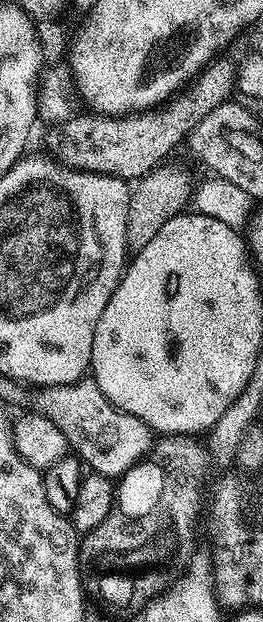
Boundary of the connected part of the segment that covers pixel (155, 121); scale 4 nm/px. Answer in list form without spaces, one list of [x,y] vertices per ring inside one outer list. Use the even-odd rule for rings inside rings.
[[[218,57],[207,64],[184,89],[177,92],[163,105],[132,115],[76,114],[68,123],[56,128],[56,158],[77,171],[90,171],[96,175],[110,175],[116,179],[138,181],[164,164],[169,154],[189,138],[191,129],[219,105],[234,98],[238,68],[225,57]]]

